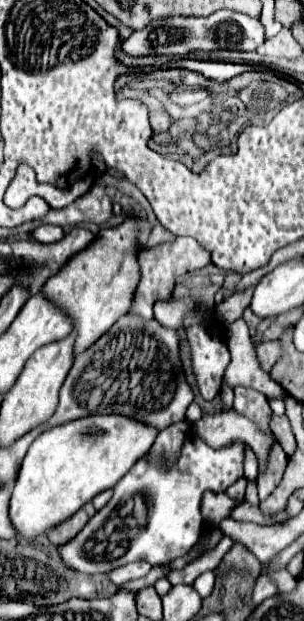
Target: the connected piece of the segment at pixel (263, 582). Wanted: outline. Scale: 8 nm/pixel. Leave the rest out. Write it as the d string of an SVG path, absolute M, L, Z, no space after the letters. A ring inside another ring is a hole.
M261 573L261 577L257 579L257 585L253 589L253 603L259 605L261 601L265 601L267 597L273 597L275 593L279 593L275 581L267 573Z

